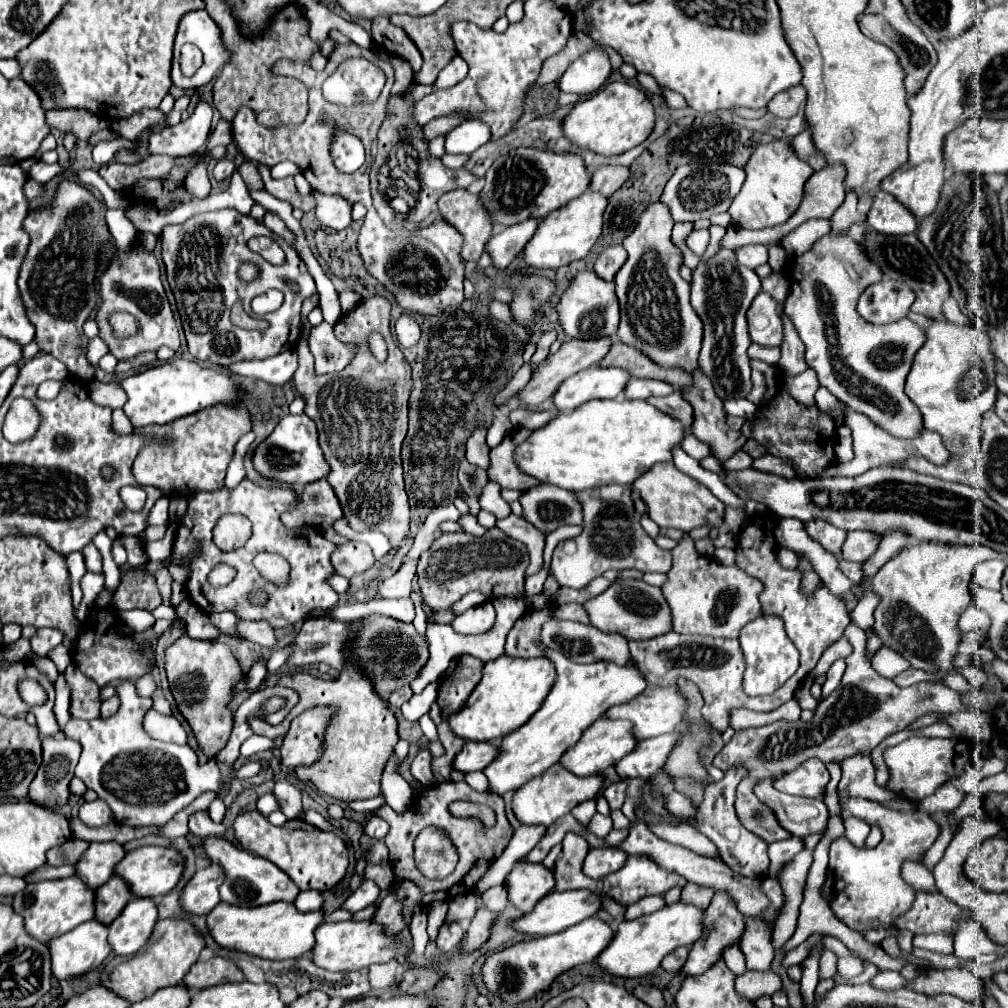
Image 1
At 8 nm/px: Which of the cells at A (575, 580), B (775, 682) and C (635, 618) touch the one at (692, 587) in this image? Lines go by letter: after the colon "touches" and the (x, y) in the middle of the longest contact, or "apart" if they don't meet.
A: touches (671, 562)
B: touches (747, 623)
C: touches (669, 607)

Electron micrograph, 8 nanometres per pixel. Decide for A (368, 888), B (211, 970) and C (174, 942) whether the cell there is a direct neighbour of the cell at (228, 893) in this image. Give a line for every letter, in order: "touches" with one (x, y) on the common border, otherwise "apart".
A: apart
B: apart
C: apart

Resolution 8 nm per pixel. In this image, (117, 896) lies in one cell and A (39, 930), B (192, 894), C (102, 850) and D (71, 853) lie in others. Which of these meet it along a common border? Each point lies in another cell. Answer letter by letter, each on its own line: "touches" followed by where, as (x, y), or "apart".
A: touches (94, 903)
B: apart
C: touches (106, 881)
D: apart

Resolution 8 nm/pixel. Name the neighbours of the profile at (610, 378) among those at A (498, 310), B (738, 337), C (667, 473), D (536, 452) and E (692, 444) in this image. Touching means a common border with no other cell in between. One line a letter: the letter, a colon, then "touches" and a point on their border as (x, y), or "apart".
A: apart
B: apart
C: apart
D: touches (588, 401)
E: apart

